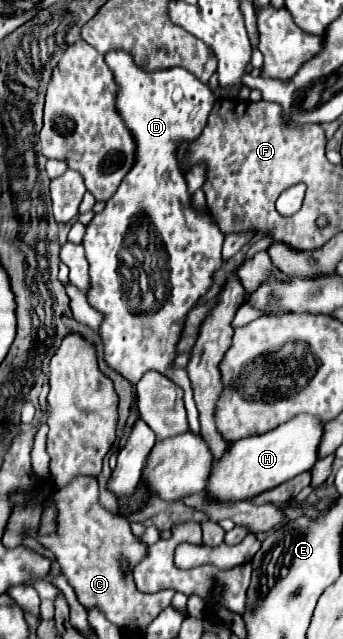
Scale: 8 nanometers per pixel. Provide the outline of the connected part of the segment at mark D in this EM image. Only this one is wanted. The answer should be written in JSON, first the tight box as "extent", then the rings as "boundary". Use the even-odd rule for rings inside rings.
{"extent":[83,51,223,435],"boundary":[[[109,51],[105,55],[105,63],[115,75],[115,83],[119,85],[117,93],[117,107],[131,129],[137,141],[137,161],[135,167],[123,177],[123,183],[115,191],[115,195],[107,201],[105,209],[93,217],[87,225],[87,233],[83,239],[85,255],[89,261],[89,279],[91,287],[87,291],[89,305],[103,313],[103,323],[99,325],[99,337],[103,341],[103,357],[105,363],[125,377],[129,383],[137,383],[143,373],[157,371],[171,377],[183,393],[183,403],[187,411],[189,429],[199,435],[199,413],[193,401],[193,389],[189,383],[187,371],[173,371],[173,361],[177,357],[177,343],[181,339],[181,331],[185,329],[187,313],[199,303],[199,299],[209,291],[213,285],[213,275],[221,267],[221,245],[223,235],[219,227],[211,221],[209,215],[197,213],[191,203],[191,195],[187,193],[187,183],[183,173],[177,165],[177,147],[183,141],[195,141],[215,105],[213,91],[195,79],[189,71],[175,67],[165,71],[145,73],[143,69],[135,67],[133,57],[125,51]]]}

